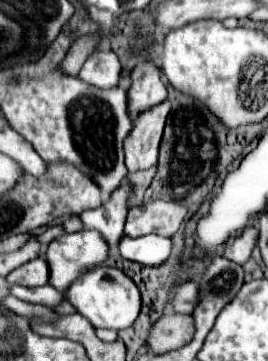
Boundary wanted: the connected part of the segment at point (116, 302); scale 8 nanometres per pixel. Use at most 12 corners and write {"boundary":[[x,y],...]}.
{"boundary":[[105,265],[83,271],[65,299],[93,327],[131,327],[133,279]]}

